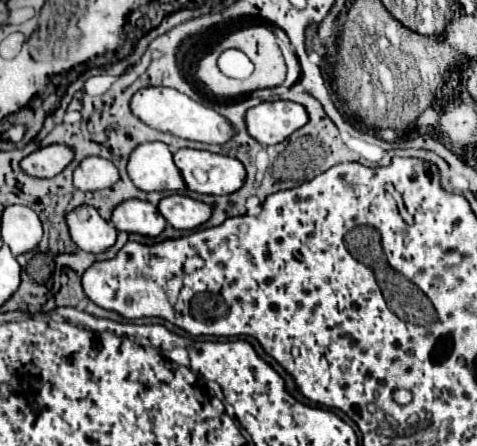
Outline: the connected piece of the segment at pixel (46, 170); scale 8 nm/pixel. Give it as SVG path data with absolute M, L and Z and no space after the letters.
M48 145L42 147L34 153L30 153L28 157L24 157L20 161L20 167L24 173L38 177L38 179L52 179L58 173L62 173L62 169L72 161L72 151L64 145Z

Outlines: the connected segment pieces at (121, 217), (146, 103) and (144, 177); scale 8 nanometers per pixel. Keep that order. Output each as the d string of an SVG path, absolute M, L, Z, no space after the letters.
M126 199L110 215L110 221L118 231L140 233L148 237L160 235L166 227L166 219L158 213L158 209L150 201L142 199Z
M144 87L144 89L136 91L130 99L130 111L134 117L144 121L152 129L172 133L176 137L190 139L190 141L226 143L234 135L234 129L222 115L218 115L214 109L208 109L208 107L200 105L198 101L190 99L188 95L184 95L176 89L170 89L170 87Z
M142 143L128 157L128 177L142 191L182 191L182 175L166 143Z

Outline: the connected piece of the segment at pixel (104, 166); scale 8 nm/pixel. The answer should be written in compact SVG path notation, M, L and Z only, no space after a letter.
M86 157L76 169L74 169L74 187L82 191L98 191L114 185L118 181L118 169L114 163L102 157Z

